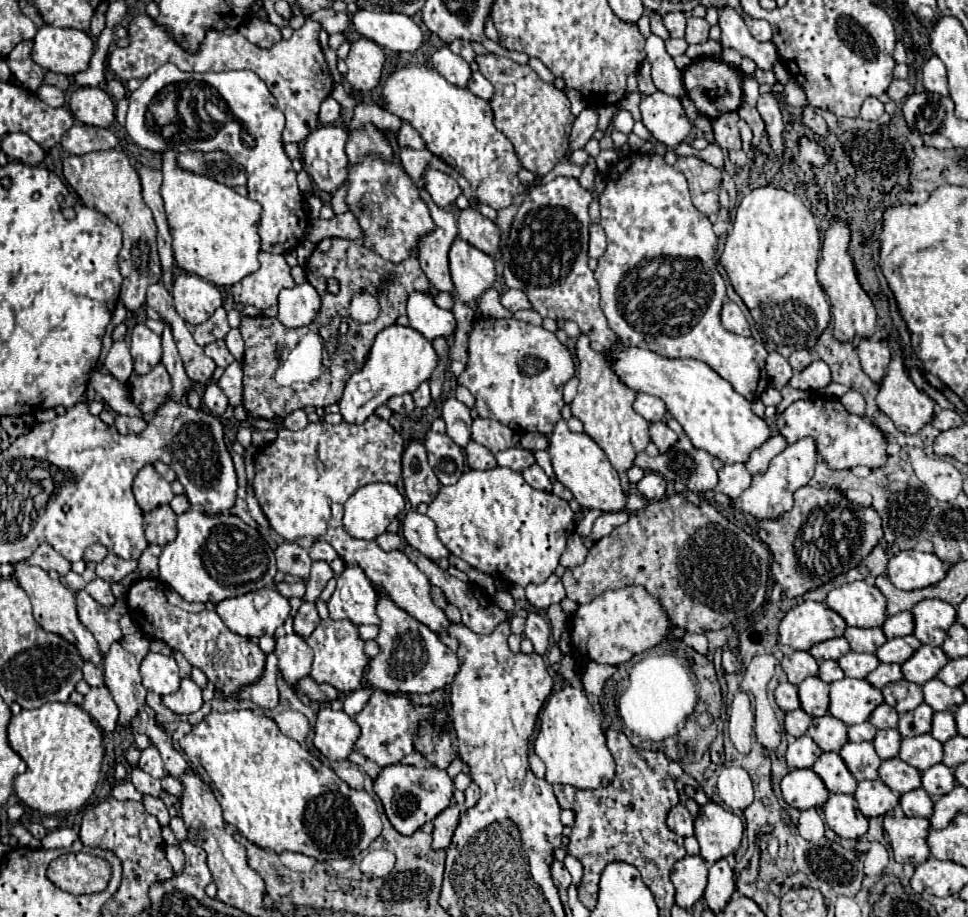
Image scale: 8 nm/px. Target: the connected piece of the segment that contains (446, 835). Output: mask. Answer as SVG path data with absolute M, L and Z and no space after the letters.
M449 806L445 808L435 820L433 820L433 848L439 850L439 848L447 848L451 838L453 838L453 832L457 828L457 822L459 822L459 810Z

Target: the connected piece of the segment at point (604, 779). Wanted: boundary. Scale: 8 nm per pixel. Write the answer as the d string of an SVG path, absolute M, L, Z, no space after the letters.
M563 686L561 690L553 692L541 712L541 726L539 726L539 734L535 740L535 754L543 760L547 772L545 772L545 780L549 784L569 784L573 788L583 788L583 790L595 790L595 788L603 788L607 784L611 784L611 780L615 778L615 760L611 756L611 752L607 750L605 744L605 734L603 734L603 716L595 714L591 710L591 704L585 696L583 690L575 690L573 686Z

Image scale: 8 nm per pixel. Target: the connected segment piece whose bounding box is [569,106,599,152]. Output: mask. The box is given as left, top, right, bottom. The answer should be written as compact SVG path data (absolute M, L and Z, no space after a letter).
M587 106L587 108L575 118L573 132L571 132L571 138L569 138L569 152L571 152L571 150L577 150L577 148L583 148L583 146L589 142L589 138L591 138L593 132L597 130L597 120L599 120L597 108L591 108L591 106Z

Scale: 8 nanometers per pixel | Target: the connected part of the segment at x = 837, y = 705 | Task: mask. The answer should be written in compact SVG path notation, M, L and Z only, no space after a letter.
M843 678L831 684L829 714L843 720L847 726L865 722L871 712L883 704L883 694L867 680Z

